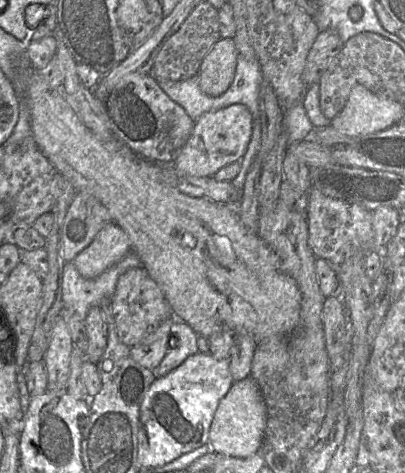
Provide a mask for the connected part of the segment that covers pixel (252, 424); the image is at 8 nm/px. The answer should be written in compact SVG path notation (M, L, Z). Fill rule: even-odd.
M251 376L235 381L219 402L210 428L209 444L220 455L250 457L261 450L266 421L266 405L257 382Z

